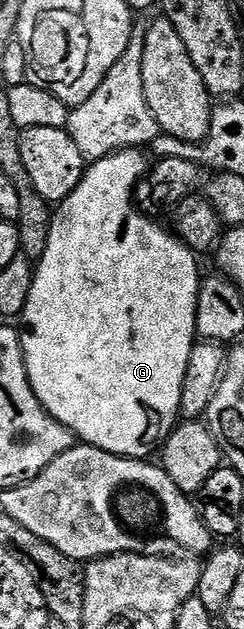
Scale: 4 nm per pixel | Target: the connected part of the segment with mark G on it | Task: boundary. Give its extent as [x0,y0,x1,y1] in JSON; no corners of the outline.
[20,148,202,460]

